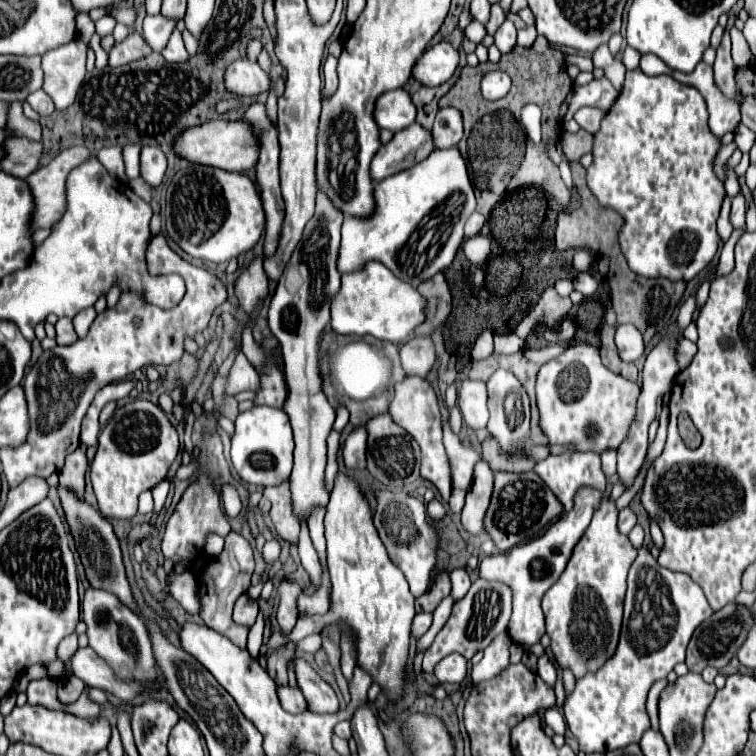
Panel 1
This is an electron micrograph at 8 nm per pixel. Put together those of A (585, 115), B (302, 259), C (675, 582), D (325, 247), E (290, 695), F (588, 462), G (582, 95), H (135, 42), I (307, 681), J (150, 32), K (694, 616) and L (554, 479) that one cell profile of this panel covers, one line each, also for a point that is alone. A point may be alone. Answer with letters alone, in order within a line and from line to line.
A
B D
C K
E
F L
G
H
I
J

